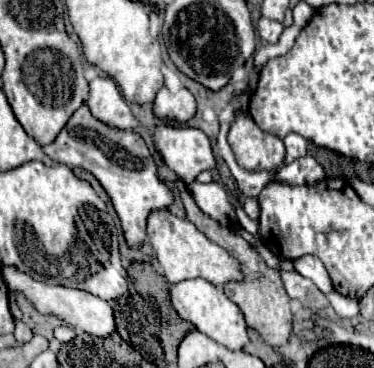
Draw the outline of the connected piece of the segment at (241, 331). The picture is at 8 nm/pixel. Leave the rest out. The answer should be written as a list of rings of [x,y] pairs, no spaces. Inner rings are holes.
[[[193,278],[193,280],[181,280],[181,282],[173,284],[169,288],[169,292],[171,292],[171,302],[173,302],[173,308],[177,310],[177,314],[183,320],[191,322],[199,332],[207,334],[209,338],[213,338],[215,342],[223,344],[229,350],[241,350],[247,344],[249,338],[247,338],[247,326],[245,326],[243,312],[237,308],[235,302],[231,302],[225,296],[223,288],[209,284],[203,278]]]

